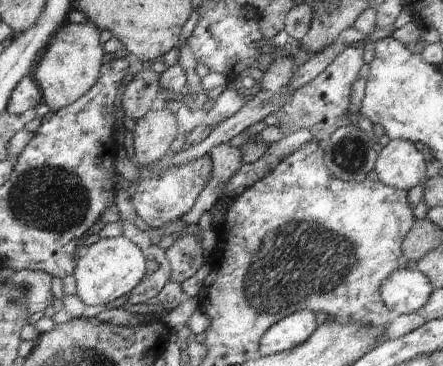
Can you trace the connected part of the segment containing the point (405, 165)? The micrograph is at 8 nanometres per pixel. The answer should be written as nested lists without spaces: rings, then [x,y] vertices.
[[[392,139],[379,151],[379,158],[374,170],[377,173],[378,179],[385,184],[408,192],[412,187],[416,187],[424,177],[426,179],[424,151],[416,149],[413,141]]]

